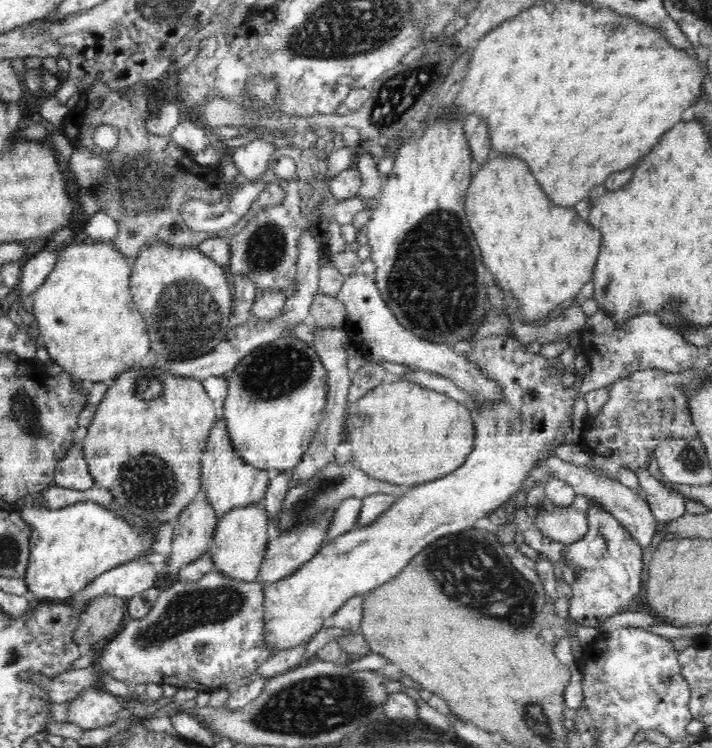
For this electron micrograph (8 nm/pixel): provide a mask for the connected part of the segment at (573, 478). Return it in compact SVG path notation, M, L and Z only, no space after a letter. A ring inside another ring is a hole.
M556 455L554 458L550 458L546 460L545 463L540 464L540 468L548 470L551 476L558 477L566 481L567 484L570 484L575 491L575 495L594 498L596 504L600 504L600 506L620 521L620 524L642 548L648 550L648 548L654 544L654 538L656 538L656 534L659 534L661 526L656 520L656 517L654 517L650 505L641 492L636 492L636 490L632 488L627 488L618 480L598 478L584 467L564 461Z

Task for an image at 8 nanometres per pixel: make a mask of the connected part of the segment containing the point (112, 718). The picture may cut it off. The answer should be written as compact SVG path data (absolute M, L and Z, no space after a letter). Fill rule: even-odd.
M88 688L78 698L68 701L65 722L75 722L85 729L106 728L118 720L124 699L98 688Z

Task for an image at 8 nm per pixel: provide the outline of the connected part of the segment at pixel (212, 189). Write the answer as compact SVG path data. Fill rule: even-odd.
M95 80L87 90L85 90L79 98L78 104L78 126L63 126L64 134L68 142L73 148L85 148L107 166L102 174L102 180L98 180L95 185L90 186L94 198L100 202L102 211L109 214L120 227L120 237L118 241L112 244L125 256L128 262L135 260L140 247L148 241L166 241L166 243L178 247L198 246L202 240L207 238L225 238L230 240L231 237L238 234L250 220L252 220L258 211L262 209L280 204L285 197L285 192L278 183L268 182L266 188L260 192L256 200L253 202L249 211L234 226L222 229L221 231L198 232L186 225L184 217L182 217L182 206L188 200L203 200L209 203L215 203L222 199L222 194L230 188L230 184L226 183L225 177L222 176L219 165L205 166L200 165L195 160L195 154L186 150L182 145L174 142L170 135L156 136L148 132L146 128L148 113L148 102L150 102L150 88L146 83L137 82L131 87L112 88L106 81ZM101 100L100 108L94 107L94 102ZM110 124L120 128L120 140L117 147L110 152L100 150L93 141L93 132L97 126Z

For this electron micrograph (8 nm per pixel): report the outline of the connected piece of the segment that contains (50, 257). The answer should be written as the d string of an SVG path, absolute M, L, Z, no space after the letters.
M43 248L31 259L26 261L21 270L17 288L21 289L21 294L32 295L40 288L46 277L52 272L57 254L54 251Z

